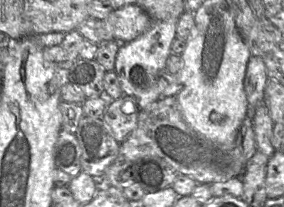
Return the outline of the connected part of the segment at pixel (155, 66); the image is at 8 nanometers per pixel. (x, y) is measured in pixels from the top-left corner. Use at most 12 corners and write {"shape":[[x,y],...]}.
{"shape":[[177,21],[120,45],[114,72],[141,110],[161,98]]}

